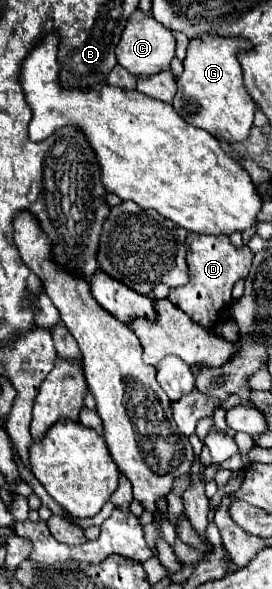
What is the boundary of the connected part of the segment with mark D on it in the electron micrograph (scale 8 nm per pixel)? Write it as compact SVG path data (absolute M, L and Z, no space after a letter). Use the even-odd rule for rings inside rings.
M193 235L185 239L187 245L187 265L189 265L189 283L177 289L171 289L169 301L177 305L193 323L211 329L219 321L219 311L225 305L231 305L231 289L239 279L245 279L251 267L253 253L247 245L235 247L227 235Z

